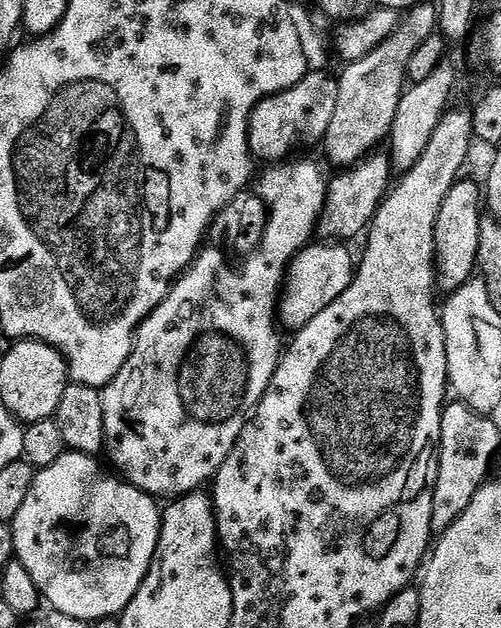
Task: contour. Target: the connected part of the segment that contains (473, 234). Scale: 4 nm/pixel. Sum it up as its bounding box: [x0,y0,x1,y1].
[435,180,485,292]

